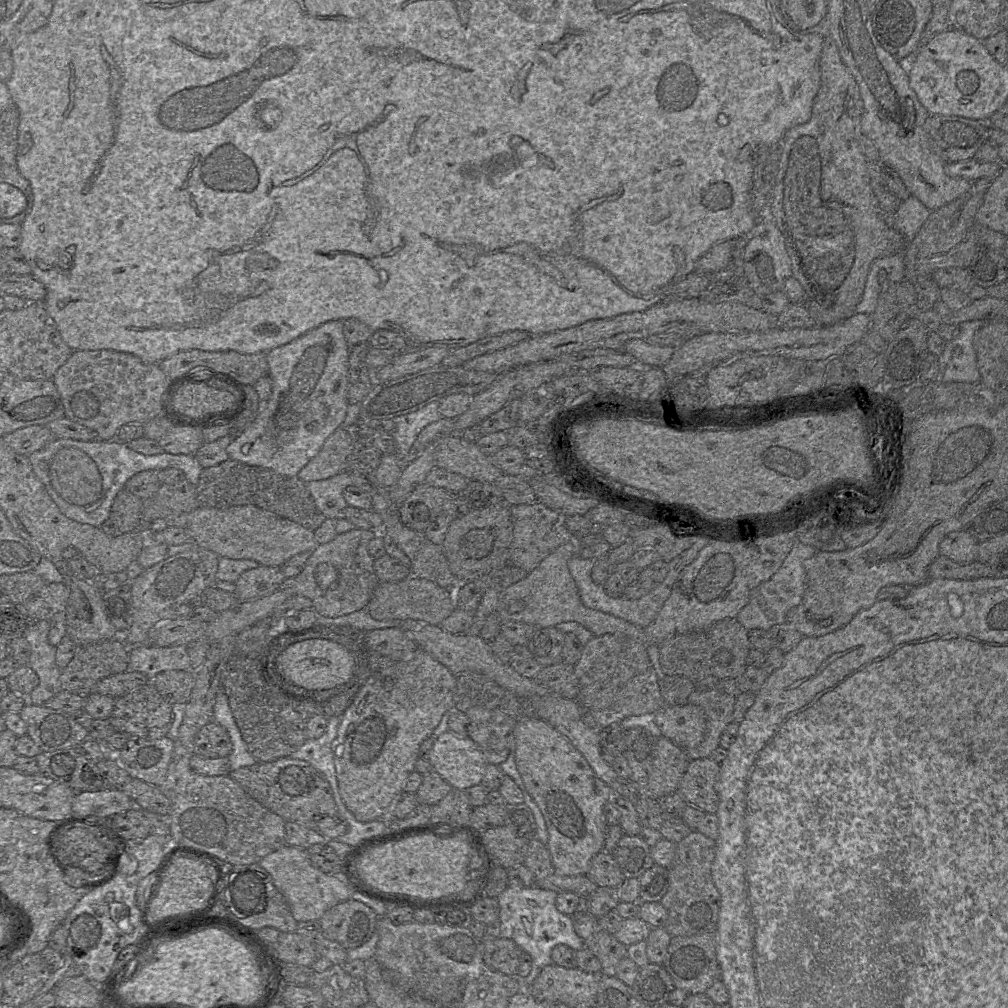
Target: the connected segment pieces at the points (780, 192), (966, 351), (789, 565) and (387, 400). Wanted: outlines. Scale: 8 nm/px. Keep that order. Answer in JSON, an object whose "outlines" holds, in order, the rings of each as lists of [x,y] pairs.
{"outlines":[[[[830,37],[824,38],[819,65],[820,84],[812,104],[811,116],[805,123],[788,129],[781,141],[779,170],[766,214],[785,238],[792,276],[806,292],[804,306],[818,326],[830,326],[855,313],[856,306],[862,299],[872,262],[877,258],[905,251],[907,242],[884,219],[884,214],[878,207],[868,173],[867,158],[859,144],[863,101],[854,77],[843,63],[837,45]]],[[[976,319],[962,322],[959,334],[946,341],[943,352],[939,355],[939,376],[942,382],[980,383],[976,352],[973,346],[975,332],[986,320]]],[[[795,540],[790,553],[776,571],[767,581],[755,587],[750,593],[749,602],[738,613],[736,619],[747,629],[769,630],[774,625],[787,621],[787,614],[790,609],[800,604],[806,589],[806,571],[804,561],[813,557],[817,549]]],[[[442,364],[429,367],[411,375],[375,384],[361,402],[359,428],[376,428],[382,421],[414,412],[427,404],[442,400],[450,395],[465,393],[475,396],[488,388],[498,375],[488,372],[450,367]]]]}

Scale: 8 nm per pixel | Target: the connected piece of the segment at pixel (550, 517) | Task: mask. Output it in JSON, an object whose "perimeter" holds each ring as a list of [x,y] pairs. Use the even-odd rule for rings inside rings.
{"perimeter":[[[536,501],[531,504],[511,506],[513,520],[513,541],[510,546],[510,564],[528,573],[533,571],[543,559],[558,547],[573,541],[566,528],[567,516],[558,513]]]}

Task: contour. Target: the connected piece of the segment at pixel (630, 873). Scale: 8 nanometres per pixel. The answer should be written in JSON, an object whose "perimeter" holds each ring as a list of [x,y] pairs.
{"perimeter":[[[624,834],[613,858],[625,878],[639,878],[654,865],[651,847],[640,836]]]}

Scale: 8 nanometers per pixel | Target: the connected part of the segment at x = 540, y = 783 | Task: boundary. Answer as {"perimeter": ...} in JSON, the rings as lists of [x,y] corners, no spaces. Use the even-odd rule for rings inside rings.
{"perimeter":[[[522,717],[518,721],[514,729],[514,739],[515,739],[515,759],[516,759],[517,769],[523,779],[523,782],[526,786],[527,791],[529,792],[532,799],[541,810],[546,823],[546,827],[548,831],[548,841],[546,846],[549,850],[549,853],[552,859],[554,871],[566,876],[587,875],[593,858],[598,853],[603,851],[604,840],[606,837],[606,827],[608,825],[606,822],[606,817],[604,815],[604,807],[608,802],[614,799],[614,793],[612,791],[612,788],[608,786],[604,781],[602,781],[595,774],[591,766],[588,764],[587,760],[575,748],[575,746],[563,734],[561,734],[558,730],[556,730],[553,726],[551,726],[546,721],[539,719],[537,717]]]}

